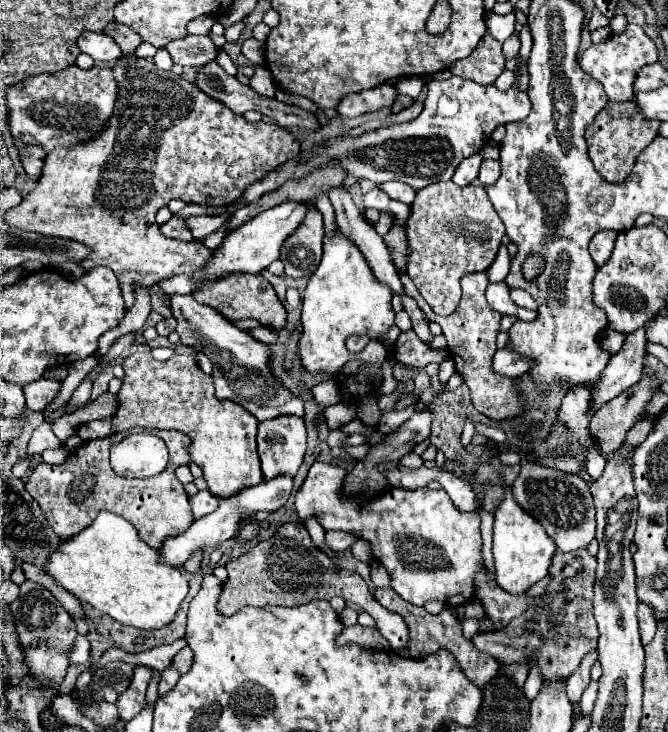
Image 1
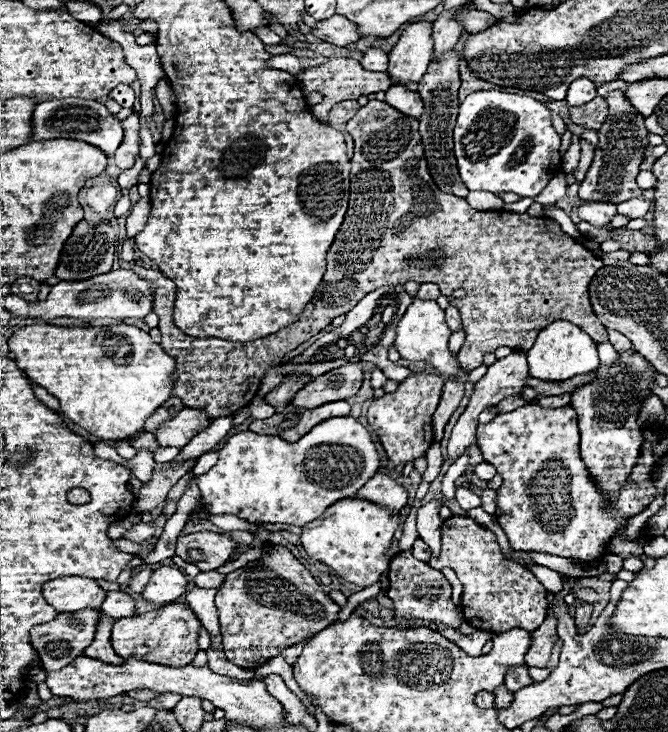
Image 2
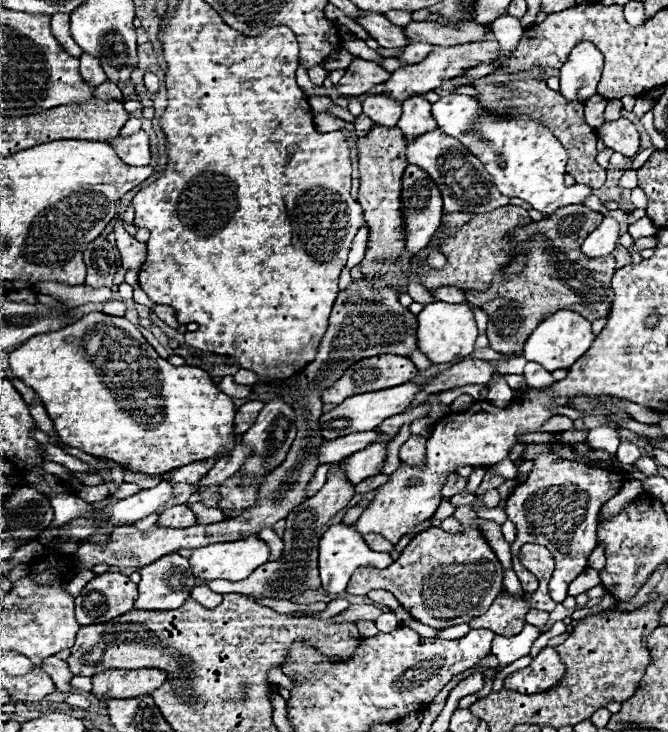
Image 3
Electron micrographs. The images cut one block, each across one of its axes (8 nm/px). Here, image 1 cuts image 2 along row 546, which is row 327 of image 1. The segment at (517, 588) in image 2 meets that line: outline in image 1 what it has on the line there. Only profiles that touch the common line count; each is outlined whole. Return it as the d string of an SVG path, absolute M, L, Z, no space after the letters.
M478 272L474 276L464 276L462 278L462 296L458 308L454 314L450 316L438 316L434 314L430 307L417 290L416 286L412 284L412 280L408 278L407 274L400 274L400 282L402 282L402 288L404 292L410 297L414 298L426 318L430 322L436 322L440 324L442 328L442 334L446 336L448 340L448 350L450 350L450 356L456 364L456 370L458 374L464 378L464 382L468 384L470 388L470 398L472 398L472 404L474 408L488 416L490 420L512 420L516 416L522 416L524 414L524 400L518 396L518 380L516 378L506 378L506 376L500 376L492 370L492 356L496 352L496 334L500 332L500 318L502 314L498 314L496 310L492 310L486 302L486 286L488 286L488 274L486 272Z

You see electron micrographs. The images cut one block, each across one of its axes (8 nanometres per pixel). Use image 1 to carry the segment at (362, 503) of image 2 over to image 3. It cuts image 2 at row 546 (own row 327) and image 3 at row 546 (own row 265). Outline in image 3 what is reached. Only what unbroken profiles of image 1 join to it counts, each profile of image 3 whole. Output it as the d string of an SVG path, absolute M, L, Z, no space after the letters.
M334 524L330 526L324 536L320 538L320 578L322 578L322 588L330 594L340 594L346 590L348 580L352 578L356 568L370 566L370 568L388 568L392 564L390 554L386 552L374 552L368 548L368 544L362 540L362 536L352 528L344 524Z

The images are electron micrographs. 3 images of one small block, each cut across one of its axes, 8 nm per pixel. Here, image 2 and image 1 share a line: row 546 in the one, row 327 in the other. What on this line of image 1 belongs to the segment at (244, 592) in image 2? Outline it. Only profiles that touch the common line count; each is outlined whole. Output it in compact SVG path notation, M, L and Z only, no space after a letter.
M230 274L222 280L206 284L202 290L194 292L194 298L202 304L210 304L218 312L222 312L228 320L254 318L262 326L270 326L282 330L286 326L286 308L278 300L272 284L262 274Z

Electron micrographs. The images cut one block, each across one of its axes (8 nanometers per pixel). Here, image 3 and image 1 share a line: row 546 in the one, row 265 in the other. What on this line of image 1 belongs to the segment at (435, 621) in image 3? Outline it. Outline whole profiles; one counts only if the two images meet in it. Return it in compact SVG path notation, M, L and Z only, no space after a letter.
M452 180L418 190L404 228L410 250L406 274L440 316L448 316L458 308L462 295L460 278L472 272L486 272L504 236L504 224L494 212L486 190L478 186L460 188Z

